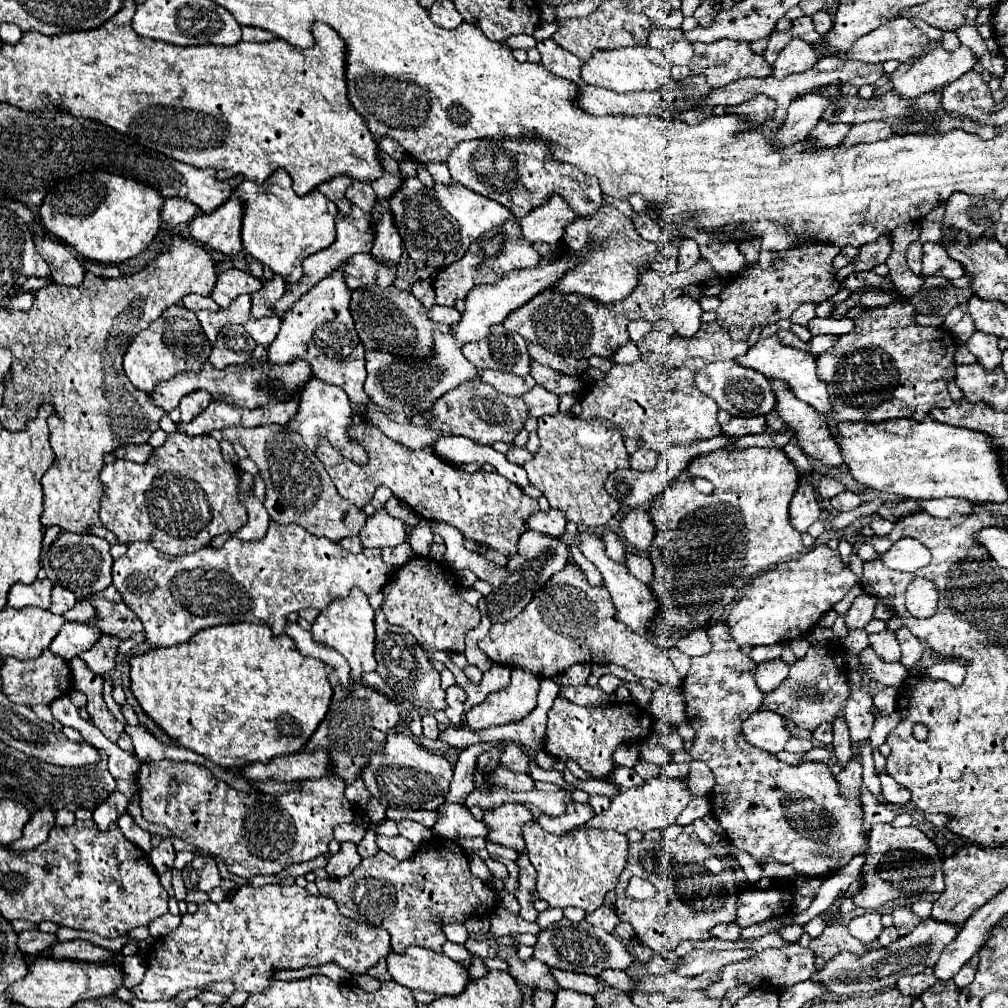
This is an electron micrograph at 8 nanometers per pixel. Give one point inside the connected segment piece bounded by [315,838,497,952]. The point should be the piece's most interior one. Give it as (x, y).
(403, 896)

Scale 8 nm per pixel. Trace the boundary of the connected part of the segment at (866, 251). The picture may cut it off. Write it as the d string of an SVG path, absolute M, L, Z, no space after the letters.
M881 236L877 238L875 242L869 242L869 244L863 244L859 248L859 254L841 270L837 270L837 280L843 282L849 274L853 272L863 272L863 270L871 270L873 266L877 264L883 264L887 260L891 252L891 240L889 236Z

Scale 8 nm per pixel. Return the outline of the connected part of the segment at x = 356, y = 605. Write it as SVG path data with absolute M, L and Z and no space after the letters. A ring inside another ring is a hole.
M353 590L349 598L335 600L331 606L317 616L311 628L313 640L317 644L335 648L339 654L345 656L345 660L351 666L351 680L353 682L363 682L365 672L375 672L377 664L373 658L373 648L375 648L375 628L373 628L373 608L369 606L367 596L361 590Z

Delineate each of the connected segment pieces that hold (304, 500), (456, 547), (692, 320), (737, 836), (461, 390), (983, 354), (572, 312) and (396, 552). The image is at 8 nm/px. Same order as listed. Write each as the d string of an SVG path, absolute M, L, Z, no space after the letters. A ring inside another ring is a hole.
M267 424L257 428L225 428L223 438L249 450L249 458L259 466L261 478L267 486L267 498L263 506L267 508L271 520L279 524L299 524L311 534L325 536L333 542L347 536L357 536L365 526L367 516L363 510L339 496L323 464L305 448L303 438L297 436L297 432L289 430L287 426Z
M431 520L431 528L433 528L433 534L439 534L447 546L447 552L445 552L445 562L459 570L459 568L469 568L471 572L475 572L475 576L479 580L487 580L491 582L493 586L493 592L491 596L487 596L487 612L489 612L489 618L491 622L503 622L503 620L511 620L515 618L533 598L533 594L555 574L555 572L561 572L567 564L567 558L569 558L569 546L561 540L561 538L555 538L555 536L545 536L543 532L533 532L533 530L527 530L521 538L519 538L519 554L517 556L511 556L507 566L497 566L493 562L489 562L487 558L483 558L481 554L477 552L469 552L465 546L463 546L463 536L457 528L453 528L451 524L443 524L443 522L435 522Z
M679 296L675 300L669 300L665 304L665 312L667 312L667 320L673 324L673 328L679 336L693 338L697 334L703 308L699 306L699 302L695 298Z
M725 624L711 626L709 638L713 642L711 652L703 658L691 658L691 668L685 676L681 690L687 706L685 710L687 720L695 730L689 756L694 760L705 762L715 774L715 786L709 792L711 814L725 830L731 844L739 850L749 852L753 860L757 860L759 864L763 864L767 858L775 858L777 862L791 864L796 870L812 877L827 876L831 865L848 862L857 854L865 854L869 836L863 832L861 802L845 800L845 796L841 796L841 788L825 762L803 762L791 766L777 760L775 754L771 752L753 748L753 744L749 744L745 736L741 736L743 720L751 712L761 708L765 696L753 680L753 672L757 664L751 658L747 658L739 650L739 646L729 638ZM789 792L803 792L803 796L789 798Z
M469 380L461 386L457 386L455 390L447 392L445 396L441 396L433 406L433 416L429 418L427 426L421 426L421 428L417 428L413 424L405 424L405 426L395 424L393 420L389 420L385 414L381 414L377 410L365 412L367 422L377 426L391 440L395 440L411 450L427 448L429 444L437 442L439 438L445 438L445 436L465 436L477 444L493 444L499 440L513 442L513 438L523 428L523 422L527 420L527 416L529 416L529 412L527 412L523 398L501 394L493 386L483 384L481 380Z
M975 332L969 340L967 340L967 350L971 354L977 356L979 364L983 364L987 370L993 370L1001 364L1001 350L997 346L997 336L993 334L983 334L983 332Z
M699 258L699 262L689 268L687 272L677 272L677 274L663 274L657 270L643 270L639 276L637 288L627 296L625 300L617 304L593 304L593 300L587 300L585 296L577 294L557 294L557 292L541 292L533 300L529 300L525 306L513 310L503 326L509 332L521 334L527 342L537 342L545 346L549 352L555 352L559 356L569 356L569 358L589 358L589 356L613 356L619 346L623 346L629 340L627 324L629 320L647 320L647 322L657 322L661 318L661 304L663 304L663 294L667 288L683 288L683 286L703 286L709 278L717 276L713 266Z
M407 530L407 536L405 536L405 542L403 544L393 546L393 548L385 548L381 552L381 558L385 560L385 564L389 566L391 572L395 572L409 558L413 558L413 550L411 550L411 544L409 544L409 534L411 534L411 530Z

